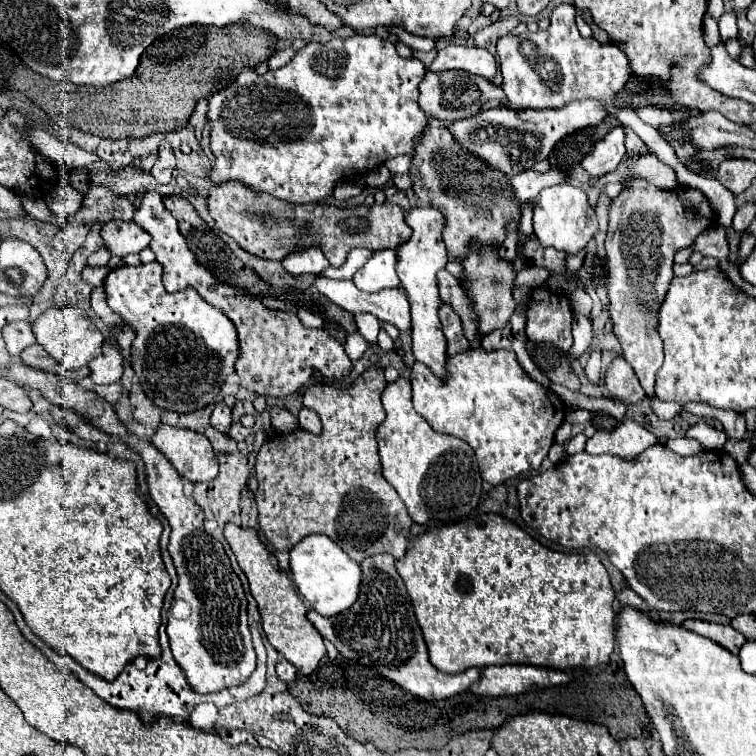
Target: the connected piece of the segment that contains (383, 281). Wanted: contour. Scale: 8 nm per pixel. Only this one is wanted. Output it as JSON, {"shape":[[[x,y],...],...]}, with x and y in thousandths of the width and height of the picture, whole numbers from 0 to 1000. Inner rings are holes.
{"shape":[[[500,331],[471,360],[471,381],[481,386],[503,386],[508,381],[526,381],[526,365],[521,360],[524,331]]]}

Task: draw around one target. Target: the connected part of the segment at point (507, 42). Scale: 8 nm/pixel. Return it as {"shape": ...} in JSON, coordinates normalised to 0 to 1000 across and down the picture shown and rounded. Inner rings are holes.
{"shape":[[[741,5],[741,8],[735,8],[735,11],[730,13],[730,29],[728,29],[725,40],[712,40],[712,42],[706,42],[706,45],[704,45],[704,42],[693,42],[693,45],[688,45],[688,48],[667,48],[667,50],[661,50],[656,66],[659,66],[659,77],[661,77],[661,93],[664,93],[664,101],[667,101],[664,119],[669,122],[677,146],[683,146],[683,143],[743,143],[743,140],[746,140],[751,132],[757,132],[757,130],[767,130],[767,132],[772,132],[772,130],[796,130],[796,132],[807,135],[807,127],[817,124],[817,122],[828,114],[828,108],[831,108],[833,101],[836,101],[836,95],[833,95],[833,82],[831,82],[828,71],[825,71],[817,61],[812,61],[812,58],[796,58],[796,56],[791,56],[791,53],[786,53],[786,50],[770,50],[767,42],[765,42],[765,37],[762,37],[762,29],[759,29],[762,19],[765,19],[765,13],[762,13],[759,5]]]}

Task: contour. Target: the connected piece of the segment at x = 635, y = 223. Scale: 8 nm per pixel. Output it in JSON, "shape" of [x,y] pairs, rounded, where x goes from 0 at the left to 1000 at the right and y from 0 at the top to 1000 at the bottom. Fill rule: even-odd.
{"shape":[[[847,235],[825,238],[825,251],[804,272],[804,310],[799,317],[804,341],[804,410],[812,426],[812,442],[823,458],[823,471],[839,487],[857,524],[865,521],[865,497],[878,476],[868,437],[868,413],[892,368],[892,336],[915,325],[942,296],[944,278],[926,251],[881,251]]]}

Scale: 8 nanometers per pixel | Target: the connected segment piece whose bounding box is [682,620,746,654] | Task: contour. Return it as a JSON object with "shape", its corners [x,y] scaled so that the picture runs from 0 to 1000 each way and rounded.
{"shape":[[[907,820],[902,823],[905,831],[921,836],[921,839],[929,839],[939,847],[944,847],[950,854],[960,857],[963,862],[968,865],[976,865],[979,862],[979,854],[987,849],[984,839],[979,839],[976,833],[966,831],[963,825],[947,825],[947,823],[929,823],[929,820]]]}

